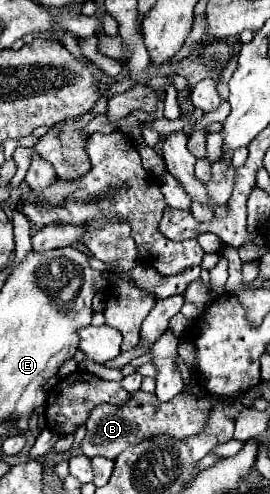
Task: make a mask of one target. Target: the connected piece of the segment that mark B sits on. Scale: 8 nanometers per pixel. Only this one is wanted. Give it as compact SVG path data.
M133 391L131 399L123 405L111 405L111 403L101 403L91 411L85 427L87 435L81 443L81 453L85 457L97 457L103 455L107 459L115 459L119 453L123 453L127 447L141 443L143 439L155 437L155 435L169 435L173 439L185 439L191 435L197 435L203 431L209 411L199 409L199 399L191 393L179 393L175 399L163 403L157 399L153 393L145 391Z

